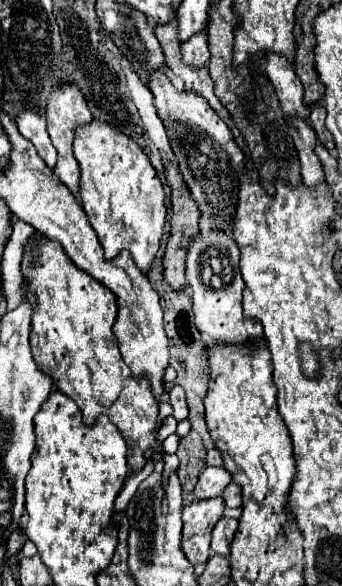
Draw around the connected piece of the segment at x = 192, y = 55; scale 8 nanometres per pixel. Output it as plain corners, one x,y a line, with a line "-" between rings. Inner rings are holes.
207,26
205,30
193,34
189,40
185,40
181,44
181,52
183,52
183,62
185,64
193,64
193,66
203,66
207,64
211,52
209,52
209,40
207,40

